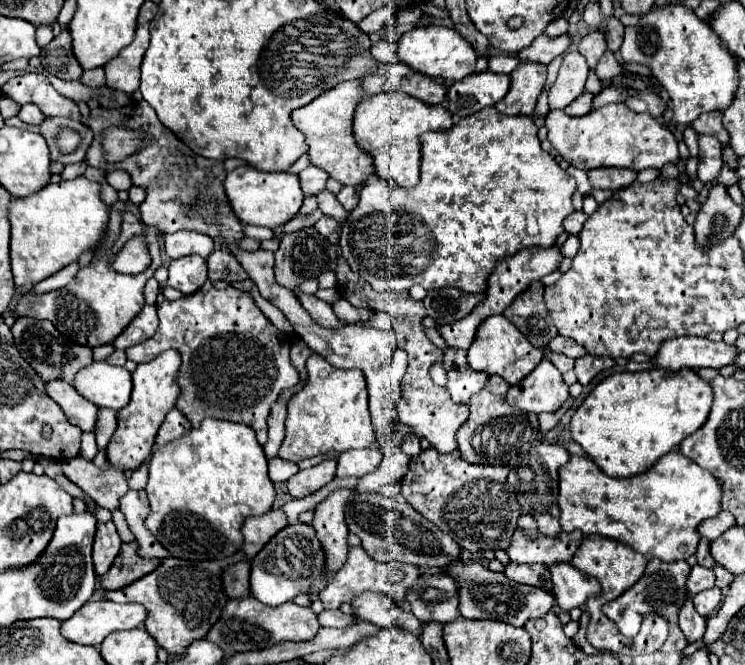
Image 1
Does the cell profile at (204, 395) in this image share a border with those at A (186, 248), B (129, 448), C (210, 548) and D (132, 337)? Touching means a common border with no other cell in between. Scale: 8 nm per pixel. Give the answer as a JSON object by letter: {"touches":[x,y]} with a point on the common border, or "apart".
{"A":"apart","B":{"touches":[177,371]},"C":{"touches":[232,421]},"D":{"touches":[151,335]}}

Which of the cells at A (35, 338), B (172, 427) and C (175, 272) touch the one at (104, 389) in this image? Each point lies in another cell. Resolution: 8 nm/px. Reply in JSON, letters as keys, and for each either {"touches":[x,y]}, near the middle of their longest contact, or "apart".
{"A":{"touches":[81,369]},"B":"apart","C":"apart"}

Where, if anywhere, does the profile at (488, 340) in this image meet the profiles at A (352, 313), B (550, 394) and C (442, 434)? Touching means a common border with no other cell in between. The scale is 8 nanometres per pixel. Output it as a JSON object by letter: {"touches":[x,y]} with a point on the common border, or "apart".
{"A":"apart","B":{"touches":[530,372]},"C":"apart"}

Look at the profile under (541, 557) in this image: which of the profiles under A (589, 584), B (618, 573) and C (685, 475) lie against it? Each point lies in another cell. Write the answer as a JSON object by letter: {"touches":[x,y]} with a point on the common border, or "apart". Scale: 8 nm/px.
{"A":{"touches":[559,564]},"B":{"touches":[577,549]},"C":{"touches":[574,530]}}

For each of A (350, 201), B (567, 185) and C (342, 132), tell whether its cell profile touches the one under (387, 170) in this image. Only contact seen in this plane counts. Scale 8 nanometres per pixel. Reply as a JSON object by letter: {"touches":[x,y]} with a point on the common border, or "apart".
{"A":"apart","B":{"touches":[420,159]},"C":{"touches":[356,141]}}

